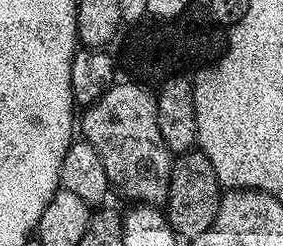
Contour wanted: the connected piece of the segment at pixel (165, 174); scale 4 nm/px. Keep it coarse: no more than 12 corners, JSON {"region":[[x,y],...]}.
{"region":[[114,82],[79,119],[137,205],[169,196],[174,156],[157,96]]}

